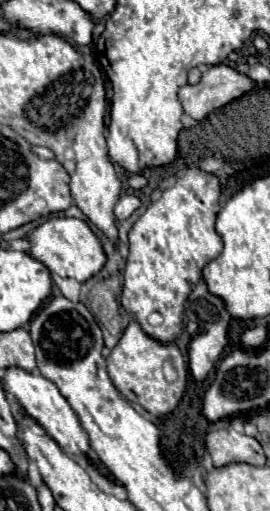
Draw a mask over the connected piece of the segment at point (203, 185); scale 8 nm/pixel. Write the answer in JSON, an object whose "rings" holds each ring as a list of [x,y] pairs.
{"rings":[[[190,168],[172,188],[164,190],[158,202],[148,206],[128,234],[130,256],[120,304],[160,344],[172,344],[180,338],[184,330],[184,302],[194,284],[200,282],[202,268],[222,250],[222,238],[214,228],[220,210],[218,198],[218,178]]]}

